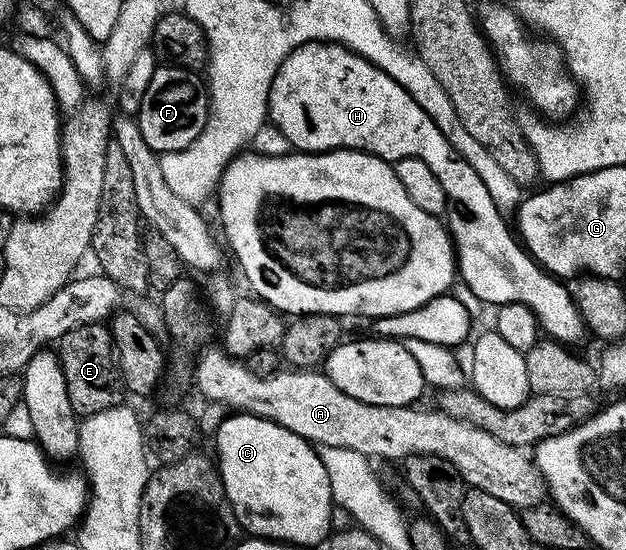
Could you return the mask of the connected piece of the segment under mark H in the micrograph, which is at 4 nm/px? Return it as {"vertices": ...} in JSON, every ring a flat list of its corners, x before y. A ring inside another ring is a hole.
{"vertices":[[315,40,309,44,303,44,295,48,280,63,278,74,274,74,274,82,270,86,270,94,268,95,268,120,275,124,278,130,282,130,282,134,286,134,286,138,292,143,293,149,298,152,334,152,337,148,355,148,369,152,370,155,377,156,389,162,395,162,402,158,422,158,422,162,426,162,426,166,430,166,430,170,434,170,434,175,438,177,438,182,442,182,442,190,446,190,446,198,448,199,449,206,446,213,446,227,448,229,448,235,452,237,452,247,456,250,458,276,461,281,464,279,465,286,484,304,492,304,491,306,525,304,535,314,537,325,542,329,543,335,555,340,558,344,576,346,572,344,578,343,583,336,586,336,586,325,583,318,580,317,580,311,576,309,576,301,572,299,569,285,561,282,551,273,545,272,529,256,528,249,518,239,517,233,510,227,509,221,508,224,504,221,504,216,500,213,499,206,496,205,497,197,490,190,486,190,486,182,482,182,482,178,478,178,478,173,474,171,474,166,466,163,452,149,452,143,444,137,442,130,438,130,438,126,432,121,430,114,426,114,426,110,422,110,422,106,418,106,418,102,414,102,414,98,410,98,410,94,406,90,402,90,402,86,398,86,398,82,394,82,394,78,390,78,390,74,386,74,378,66,374,66,369,60,358,55,357,52,351,52,349,48,344,47,342,44,333,44,327,40]]}

